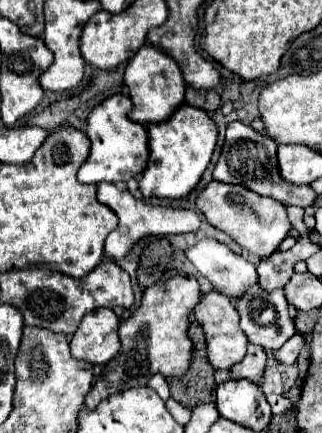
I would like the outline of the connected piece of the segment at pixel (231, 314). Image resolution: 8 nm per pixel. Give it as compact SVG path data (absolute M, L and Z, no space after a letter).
M215 288L209 290L207 294L203 294L203 298L193 308L189 322L197 322L201 326L201 330L205 334L205 344L207 344L207 360L215 370L229 370L231 366L235 366L237 362L241 362L245 358L249 340L243 334L243 330L239 328L239 316L237 316L237 310L233 308L229 296L223 296Z

